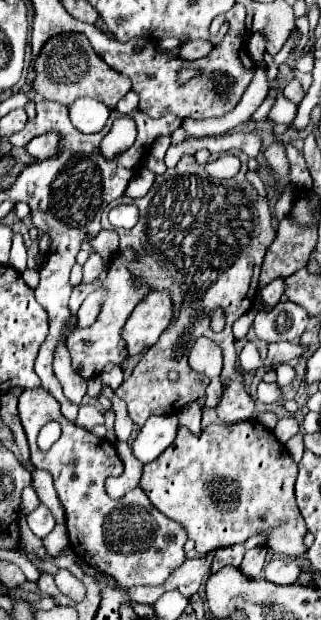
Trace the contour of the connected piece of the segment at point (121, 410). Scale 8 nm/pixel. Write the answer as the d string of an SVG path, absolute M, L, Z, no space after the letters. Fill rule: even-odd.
M103 384L102 394L112 402L115 413L114 430L117 441L127 442L133 430L134 423L131 420L127 406L123 400L117 397L111 387Z

